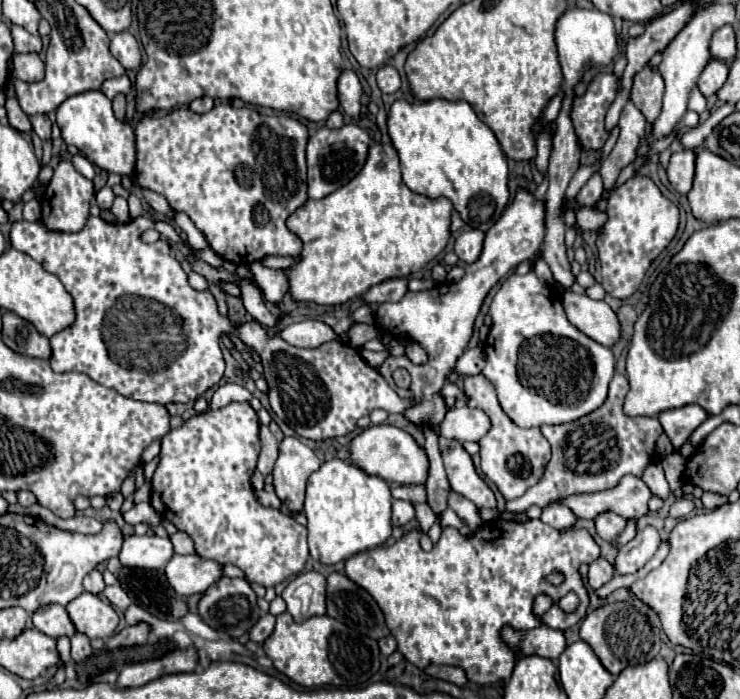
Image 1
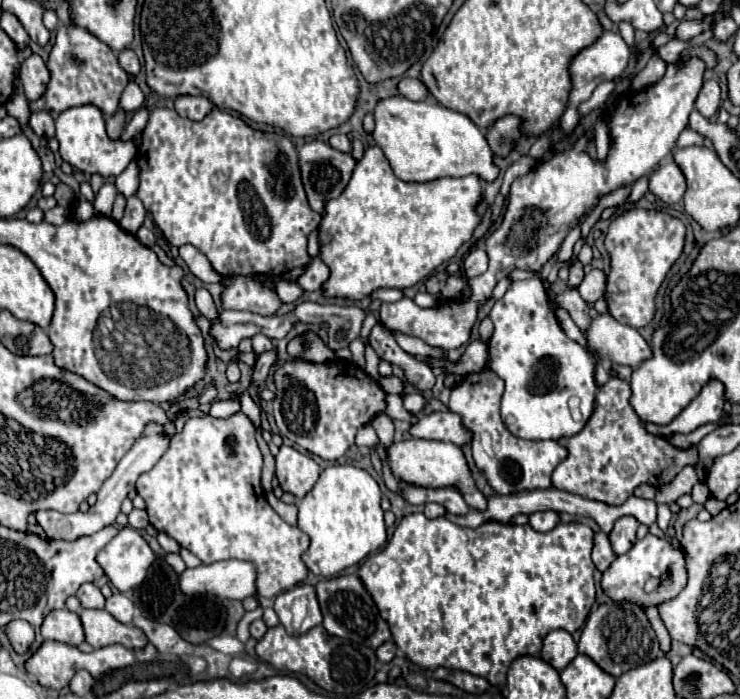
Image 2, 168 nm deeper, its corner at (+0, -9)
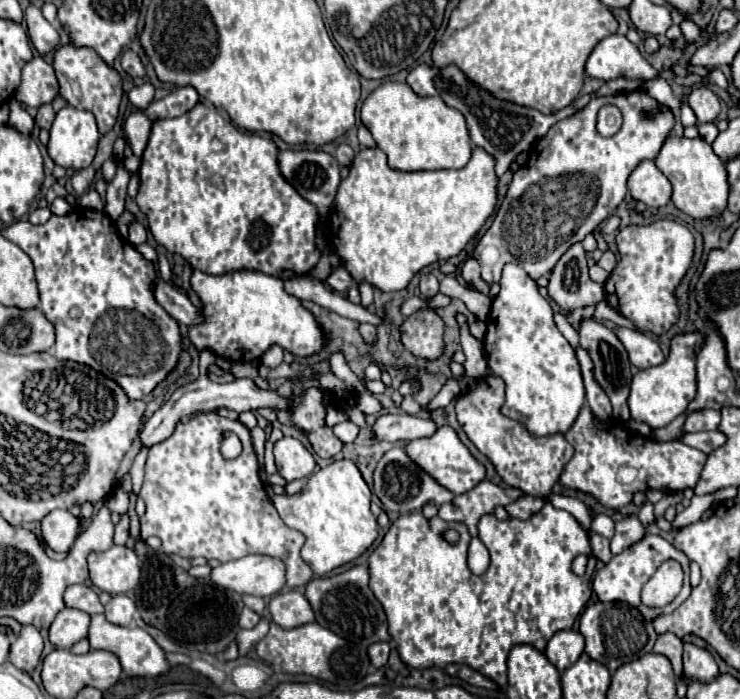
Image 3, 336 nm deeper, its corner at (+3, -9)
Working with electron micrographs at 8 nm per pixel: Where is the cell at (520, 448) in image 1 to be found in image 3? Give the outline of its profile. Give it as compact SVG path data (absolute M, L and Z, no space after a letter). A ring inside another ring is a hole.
M484 375L476 379L478 383L458 395L456 399L456 415L468 439L484 453L502 481L510 487L518 487L534 497L548 497L552 487L558 483L558 477L564 465L574 455L574 447L564 439L564 435L548 435L548 437L532 437L526 427L518 421L508 419L500 413L504 403L504 381L498 375Z

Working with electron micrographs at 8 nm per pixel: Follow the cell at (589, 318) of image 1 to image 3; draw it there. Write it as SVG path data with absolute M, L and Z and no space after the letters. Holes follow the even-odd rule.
M616 327L614 333L622 341L622 345L626 347L630 363L634 367L646 369L652 365L660 365L664 361L664 353L660 351L658 343L654 339L650 339L648 335L628 329L628 327Z

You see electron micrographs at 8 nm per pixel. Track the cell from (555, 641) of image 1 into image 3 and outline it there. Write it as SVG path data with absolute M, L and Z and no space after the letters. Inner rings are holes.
M558 631L552 635L546 647L546 657L550 663L562 673L566 667L578 661L580 653L584 651L584 639L576 631Z

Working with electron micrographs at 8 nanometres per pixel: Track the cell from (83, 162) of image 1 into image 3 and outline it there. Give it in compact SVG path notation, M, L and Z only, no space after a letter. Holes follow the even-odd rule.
M94 189L86 191L86 193L80 197L80 205L82 205L82 207L88 207L88 209L94 209L94 211L102 211L102 209L104 209L104 203L102 203L100 195L98 195Z

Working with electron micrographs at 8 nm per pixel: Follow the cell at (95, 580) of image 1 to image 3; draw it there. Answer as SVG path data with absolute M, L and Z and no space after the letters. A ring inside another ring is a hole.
M70 585L64 593L64 603L66 607L74 607L74 609L80 609L80 611L86 611L86 613L104 613L104 607L102 603L98 601L98 595L92 587L88 585Z

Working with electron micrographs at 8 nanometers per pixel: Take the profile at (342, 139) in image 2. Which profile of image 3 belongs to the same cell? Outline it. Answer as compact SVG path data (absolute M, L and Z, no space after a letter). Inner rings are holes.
M340 143L340 145L336 147L336 153L334 153L334 157L336 157L336 161L338 161L340 165L352 165L354 151L352 151L352 147L350 147L350 145L346 145L346 143Z

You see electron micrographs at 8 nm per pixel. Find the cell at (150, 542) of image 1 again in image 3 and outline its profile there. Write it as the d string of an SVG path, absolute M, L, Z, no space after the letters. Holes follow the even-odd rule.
M114 545L104 553L90 553L88 567L92 585L112 595L126 593L140 581L138 555L126 545Z

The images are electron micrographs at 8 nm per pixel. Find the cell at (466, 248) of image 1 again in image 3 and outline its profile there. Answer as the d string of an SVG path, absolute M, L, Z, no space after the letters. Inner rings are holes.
M468 257L468 259L464 261L464 265L462 265L460 271L462 271L462 277L464 277L464 281L466 281L468 285L474 285L474 287L484 295L490 293L489 284L484 283L482 277L480 277L480 263L478 263L474 257Z

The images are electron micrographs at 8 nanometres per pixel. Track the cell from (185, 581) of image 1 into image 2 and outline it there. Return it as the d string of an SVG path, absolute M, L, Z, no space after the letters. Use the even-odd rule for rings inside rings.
M217 561L197 569L187 569L181 575L179 587L185 595L211 593L243 601L245 597L257 595L257 569L249 561Z

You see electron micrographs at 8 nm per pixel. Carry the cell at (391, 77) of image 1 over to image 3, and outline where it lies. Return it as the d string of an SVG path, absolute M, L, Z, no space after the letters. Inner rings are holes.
M418 65L414 71L410 71L406 83L410 85L410 89L416 95L420 95L420 97L440 97L446 105L458 109L466 117L472 143L494 157L498 177L502 177L508 171L508 165L514 161L514 157L518 157L518 153L528 151L538 139L542 139L548 133L548 129L554 123L574 115L576 109L582 109L590 101L590 95L582 95L574 105L570 105L570 107L566 107L566 109L562 109L554 115L544 115L536 109L520 107L520 105L514 105L514 103L500 101L500 99L492 97L484 89L466 81L462 71L456 69L454 65L444 67L444 69L434 69L430 65Z

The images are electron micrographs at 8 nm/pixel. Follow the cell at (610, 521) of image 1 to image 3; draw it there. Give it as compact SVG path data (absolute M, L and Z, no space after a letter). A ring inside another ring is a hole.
M630 515L624 517L620 521L616 521L616 533L610 539L610 549L614 555L622 553L626 547L634 545L636 541L640 541L646 535L646 529L642 527L642 523L638 521L638 517Z

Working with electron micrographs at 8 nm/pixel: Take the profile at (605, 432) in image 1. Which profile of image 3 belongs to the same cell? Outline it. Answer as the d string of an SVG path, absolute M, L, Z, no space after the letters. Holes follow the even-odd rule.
M588 405L582 407L578 419L564 437L574 447L574 455L560 475L560 485L564 489L582 491L608 509L626 507L636 491L658 489L670 493L694 487L706 463L706 455L702 451L684 445L682 441L662 443L630 433L620 421L600 421Z

